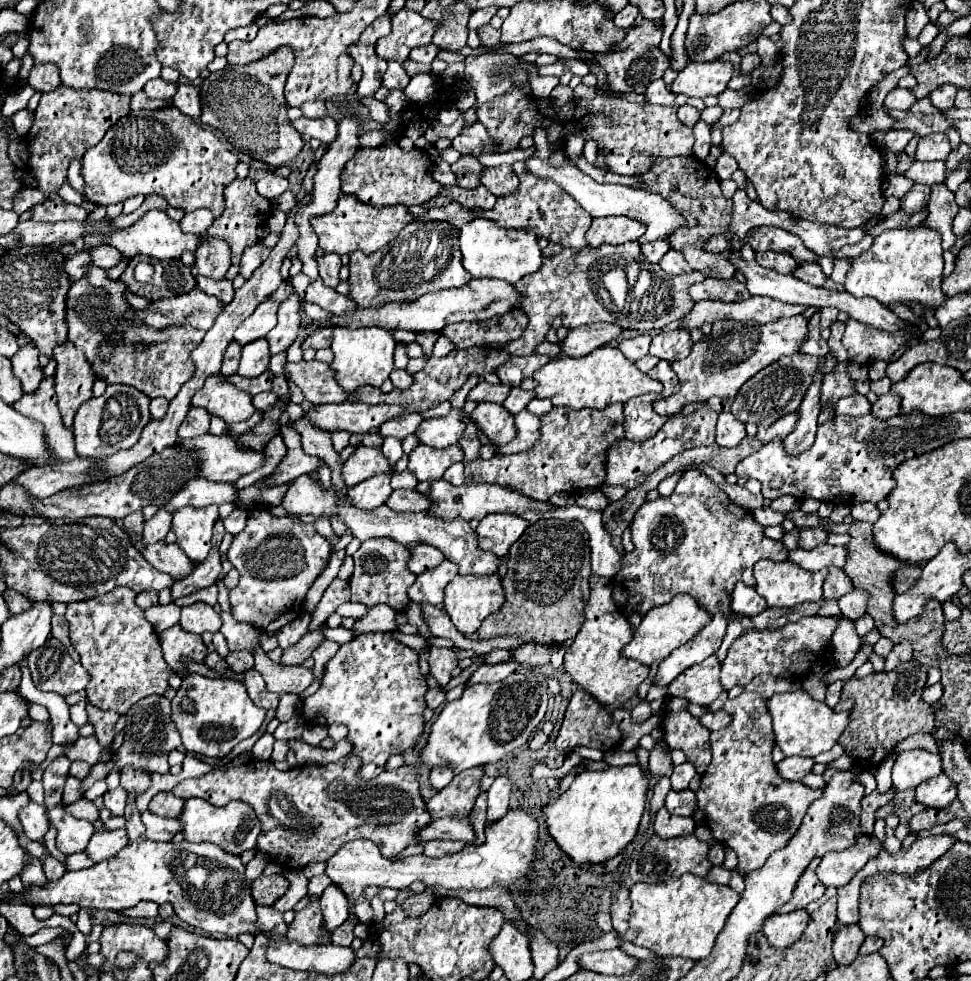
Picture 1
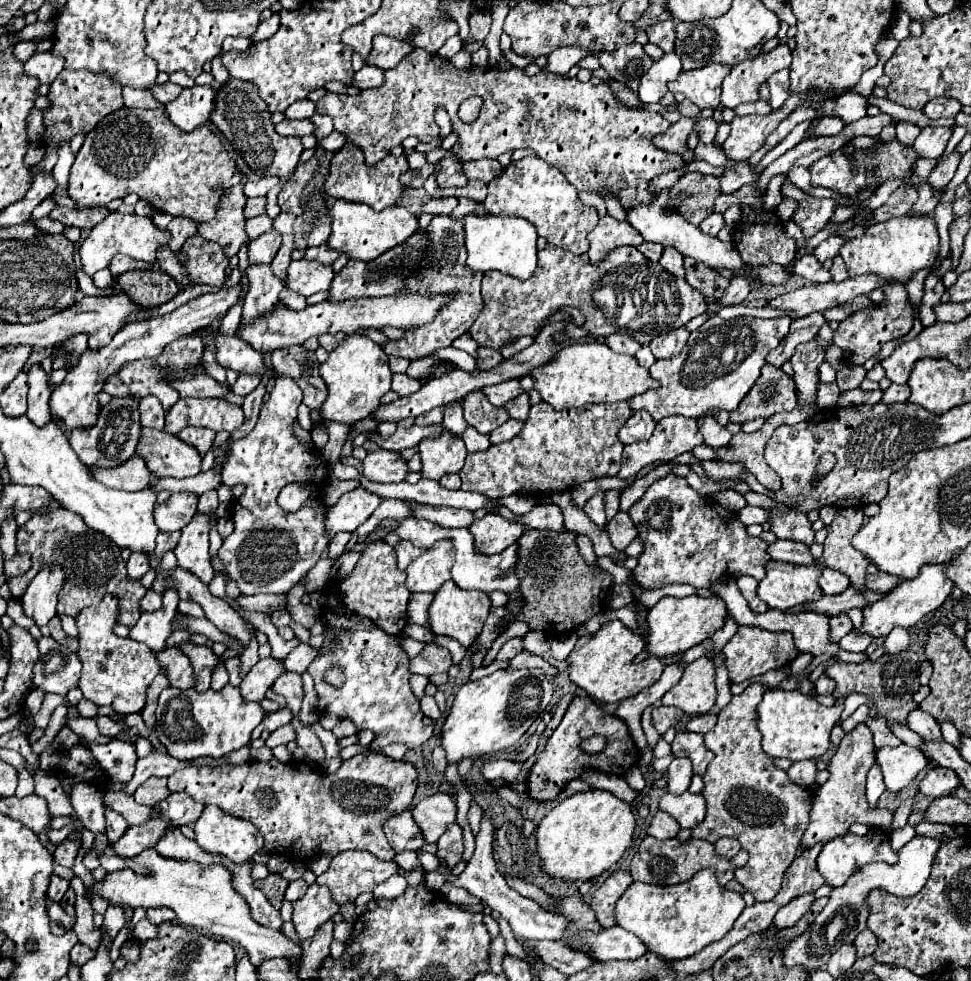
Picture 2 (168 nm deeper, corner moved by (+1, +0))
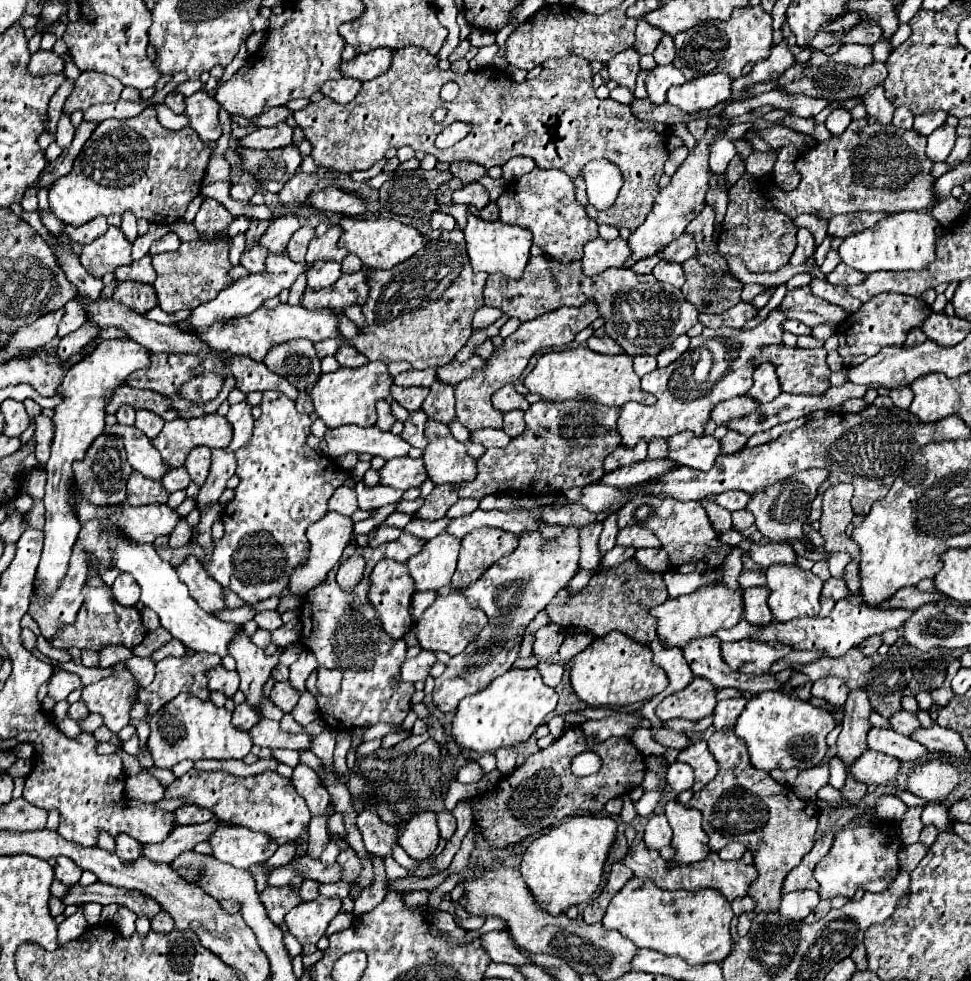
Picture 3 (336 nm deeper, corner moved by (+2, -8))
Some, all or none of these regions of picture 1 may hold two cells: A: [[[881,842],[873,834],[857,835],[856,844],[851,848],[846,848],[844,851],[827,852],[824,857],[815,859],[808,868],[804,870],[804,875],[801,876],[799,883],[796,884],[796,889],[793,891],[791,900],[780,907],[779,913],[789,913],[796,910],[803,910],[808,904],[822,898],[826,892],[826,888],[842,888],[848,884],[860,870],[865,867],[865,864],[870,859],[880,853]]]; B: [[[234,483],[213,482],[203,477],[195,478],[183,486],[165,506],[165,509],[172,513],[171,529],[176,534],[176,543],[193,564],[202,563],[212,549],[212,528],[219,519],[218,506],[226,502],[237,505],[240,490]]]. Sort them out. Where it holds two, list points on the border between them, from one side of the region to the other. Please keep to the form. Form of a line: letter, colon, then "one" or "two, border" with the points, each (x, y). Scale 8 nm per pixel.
A: two, border (820, 858), (816, 874), (826, 887)
B: two, border (217, 506), (214, 504), (205, 506), (184, 505), (178, 507), (172, 513)

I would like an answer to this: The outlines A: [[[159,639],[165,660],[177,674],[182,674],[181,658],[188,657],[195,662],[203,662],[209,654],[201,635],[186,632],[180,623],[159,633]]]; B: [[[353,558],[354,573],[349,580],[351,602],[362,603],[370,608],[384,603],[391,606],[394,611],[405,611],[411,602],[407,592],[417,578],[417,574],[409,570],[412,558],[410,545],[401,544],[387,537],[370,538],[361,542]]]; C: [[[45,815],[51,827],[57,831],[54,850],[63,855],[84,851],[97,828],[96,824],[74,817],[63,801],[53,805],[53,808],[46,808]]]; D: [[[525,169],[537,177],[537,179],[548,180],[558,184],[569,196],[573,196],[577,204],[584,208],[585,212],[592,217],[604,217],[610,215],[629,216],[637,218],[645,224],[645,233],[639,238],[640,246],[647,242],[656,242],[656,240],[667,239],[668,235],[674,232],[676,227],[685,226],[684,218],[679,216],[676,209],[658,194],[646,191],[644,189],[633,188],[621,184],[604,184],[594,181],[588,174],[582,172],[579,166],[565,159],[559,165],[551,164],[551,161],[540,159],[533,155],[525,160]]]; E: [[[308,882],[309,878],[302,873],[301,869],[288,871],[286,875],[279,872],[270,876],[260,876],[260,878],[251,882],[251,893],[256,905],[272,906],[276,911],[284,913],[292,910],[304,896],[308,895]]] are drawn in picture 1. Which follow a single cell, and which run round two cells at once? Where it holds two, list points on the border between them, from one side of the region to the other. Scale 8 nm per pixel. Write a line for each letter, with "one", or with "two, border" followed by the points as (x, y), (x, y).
A: one
B: one
C: one
D: one
E: two, border (286, 875), (289, 886), (272, 906)

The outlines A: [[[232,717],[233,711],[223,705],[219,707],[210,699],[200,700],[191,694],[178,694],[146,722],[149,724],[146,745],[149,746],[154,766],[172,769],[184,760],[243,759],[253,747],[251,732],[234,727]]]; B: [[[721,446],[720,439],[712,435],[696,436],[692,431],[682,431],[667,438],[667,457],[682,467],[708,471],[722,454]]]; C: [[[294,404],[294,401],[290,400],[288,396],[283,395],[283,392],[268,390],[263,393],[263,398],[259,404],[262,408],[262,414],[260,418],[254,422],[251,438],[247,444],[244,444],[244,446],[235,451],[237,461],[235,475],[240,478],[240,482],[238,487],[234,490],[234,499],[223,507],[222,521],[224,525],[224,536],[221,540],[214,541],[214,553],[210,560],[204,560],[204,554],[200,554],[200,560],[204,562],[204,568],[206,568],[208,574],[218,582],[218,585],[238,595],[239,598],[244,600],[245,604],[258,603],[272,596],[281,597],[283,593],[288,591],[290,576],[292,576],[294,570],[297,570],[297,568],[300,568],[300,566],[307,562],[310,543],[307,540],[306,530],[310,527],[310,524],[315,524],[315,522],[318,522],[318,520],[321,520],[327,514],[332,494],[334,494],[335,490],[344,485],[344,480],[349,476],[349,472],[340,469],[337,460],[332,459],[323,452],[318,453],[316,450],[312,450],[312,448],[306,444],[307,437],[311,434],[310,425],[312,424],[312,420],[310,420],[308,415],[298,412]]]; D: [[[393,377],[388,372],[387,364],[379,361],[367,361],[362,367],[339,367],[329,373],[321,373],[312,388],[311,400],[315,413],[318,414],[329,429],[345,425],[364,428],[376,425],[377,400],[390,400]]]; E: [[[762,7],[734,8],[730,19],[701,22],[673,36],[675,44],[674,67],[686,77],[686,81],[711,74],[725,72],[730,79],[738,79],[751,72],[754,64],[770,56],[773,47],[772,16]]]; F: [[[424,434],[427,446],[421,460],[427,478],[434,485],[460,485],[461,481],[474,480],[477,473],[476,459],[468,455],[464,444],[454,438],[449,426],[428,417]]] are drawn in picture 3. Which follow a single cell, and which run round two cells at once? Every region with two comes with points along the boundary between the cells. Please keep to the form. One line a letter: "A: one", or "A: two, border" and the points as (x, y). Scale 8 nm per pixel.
A: one
B: one
C: one
D: one
E: one
F: one

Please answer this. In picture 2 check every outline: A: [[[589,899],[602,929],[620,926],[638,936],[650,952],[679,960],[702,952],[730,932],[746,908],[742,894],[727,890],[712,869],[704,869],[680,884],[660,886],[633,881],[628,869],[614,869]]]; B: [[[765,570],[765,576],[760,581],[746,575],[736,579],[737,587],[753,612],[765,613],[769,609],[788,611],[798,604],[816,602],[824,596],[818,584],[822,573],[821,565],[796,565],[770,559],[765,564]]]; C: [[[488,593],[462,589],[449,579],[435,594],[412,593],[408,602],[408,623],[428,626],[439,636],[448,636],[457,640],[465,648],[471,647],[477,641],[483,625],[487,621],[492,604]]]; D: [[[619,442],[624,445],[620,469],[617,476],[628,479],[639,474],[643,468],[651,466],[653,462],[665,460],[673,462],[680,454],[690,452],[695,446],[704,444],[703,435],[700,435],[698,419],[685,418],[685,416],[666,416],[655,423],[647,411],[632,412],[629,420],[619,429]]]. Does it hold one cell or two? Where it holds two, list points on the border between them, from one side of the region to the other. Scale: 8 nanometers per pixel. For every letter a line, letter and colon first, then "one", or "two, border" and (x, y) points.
A: two, border (633, 881), (614, 903), (613, 917), (616, 924)
B: two, border (759, 581), (756, 593), (769, 608)
C: two, border (434, 595), (427, 610), (428, 627)
D: two, border (656, 423), (649, 437), (624, 446)

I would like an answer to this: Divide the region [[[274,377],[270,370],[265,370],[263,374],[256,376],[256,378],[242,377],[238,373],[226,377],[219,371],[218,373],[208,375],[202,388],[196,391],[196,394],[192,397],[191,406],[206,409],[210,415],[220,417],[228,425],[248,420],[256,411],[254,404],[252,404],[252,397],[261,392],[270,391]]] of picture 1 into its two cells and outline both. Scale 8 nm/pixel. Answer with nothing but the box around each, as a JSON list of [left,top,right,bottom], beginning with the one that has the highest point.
[[227,370,275,397],[191,371,256,425]]

